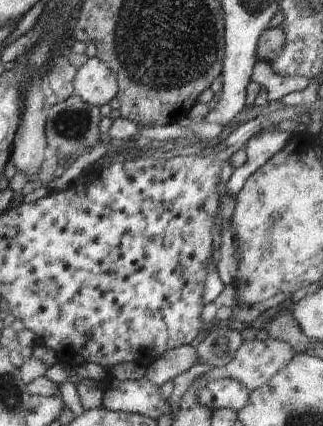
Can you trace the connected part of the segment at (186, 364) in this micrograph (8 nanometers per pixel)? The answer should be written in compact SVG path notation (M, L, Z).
M190 345L167 351L162 357L157 358L154 365L150 365L147 378L161 387L166 381L172 381L175 377L190 370L200 363L196 357L196 349Z

